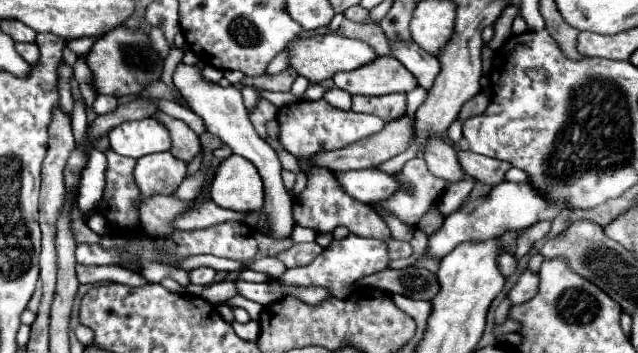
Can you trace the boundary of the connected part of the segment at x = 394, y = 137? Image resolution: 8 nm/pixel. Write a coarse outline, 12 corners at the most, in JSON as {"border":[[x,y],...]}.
{"border":[[412,118],[342,150],[318,154],[332,172],[376,168],[408,150]]}

